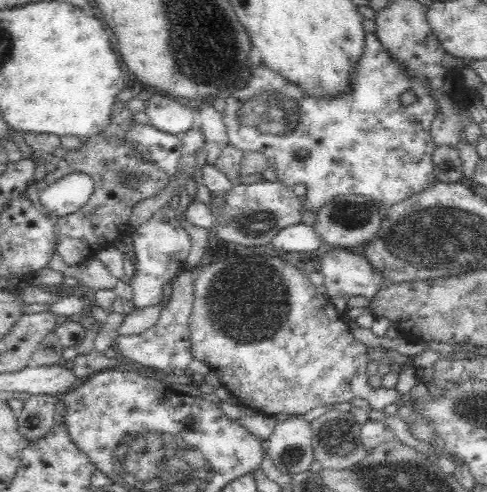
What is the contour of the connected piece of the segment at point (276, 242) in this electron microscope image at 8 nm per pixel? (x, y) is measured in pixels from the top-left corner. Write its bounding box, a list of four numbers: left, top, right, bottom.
[271,223,322,252]

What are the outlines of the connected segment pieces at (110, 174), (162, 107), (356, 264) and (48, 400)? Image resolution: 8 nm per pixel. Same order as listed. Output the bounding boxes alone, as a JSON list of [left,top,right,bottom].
[[25,101,172,268],[145,92,195,135],[319,247,388,301],[17,394,57,442]]

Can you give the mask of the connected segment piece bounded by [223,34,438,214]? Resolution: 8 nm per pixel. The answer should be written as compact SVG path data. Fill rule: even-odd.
M366 34L364 52L351 72L351 81L352 90L348 94L344 94L342 98L336 98L336 100L318 98L317 100L317 98L313 98L312 96L305 96L297 86L288 82L288 79L284 79L284 77L278 75L278 73L274 73L272 69L263 65L258 66L258 68L252 68L252 78L246 82L246 86L238 88L238 92L234 90L230 94L230 98L226 98L225 100L226 110L223 113L223 121L226 125L229 144L234 146L234 148L243 150L244 153L252 151L261 152L269 160L270 170L275 172L277 181L287 187L293 187L295 184L306 185L307 193L302 199L303 208L314 212L314 214L317 214L326 203L329 203L336 197L351 194L366 196L374 205L381 205L388 209L392 205L398 204L408 197L412 197L416 193L421 193L423 190L430 188L430 185L436 184L436 181L438 181L436 175L434 175L434 163L432 160L432 153L436 143L431 134L431 124L437 119L435 116L436 103L434 103L435 99L429 94L427 88L425 88L426 79L408 79L406 73L404 73L404 69L402 69L402 65L388 55L388 51L384 49L375 34ZM406 92L412 92L417 97L417 100L413 104L404 105L400 103L402 94L406 94ZM298 150L305 150L307 155L303 159L294 159L294 152L298 152Z

